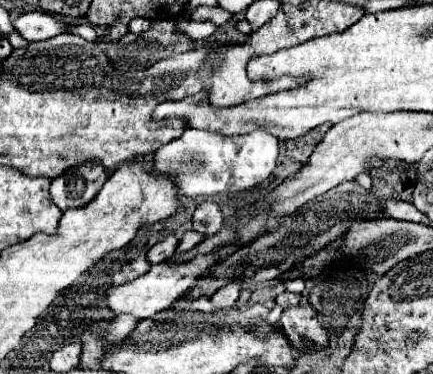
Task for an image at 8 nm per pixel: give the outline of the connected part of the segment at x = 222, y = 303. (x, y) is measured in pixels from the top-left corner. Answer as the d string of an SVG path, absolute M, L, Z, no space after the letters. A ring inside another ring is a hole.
M228 284L228 286L220 288L220 290L210 298L210 302L214 304L216 310L232 310L232 308L234 308L234 302L238 300L240 288L242 288L242 284Z

